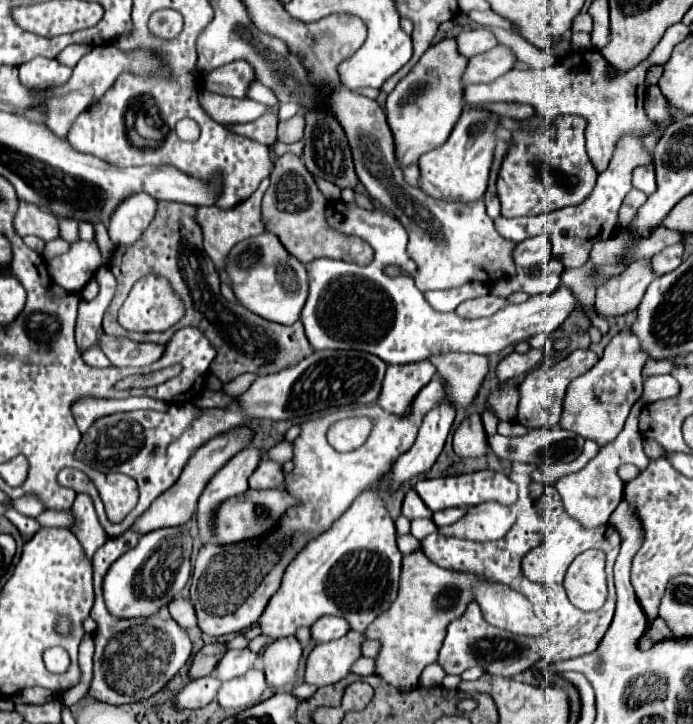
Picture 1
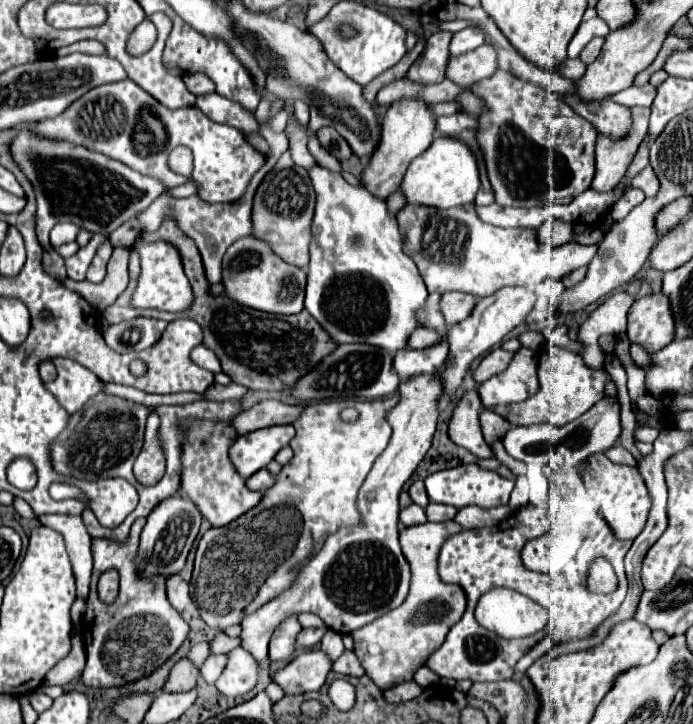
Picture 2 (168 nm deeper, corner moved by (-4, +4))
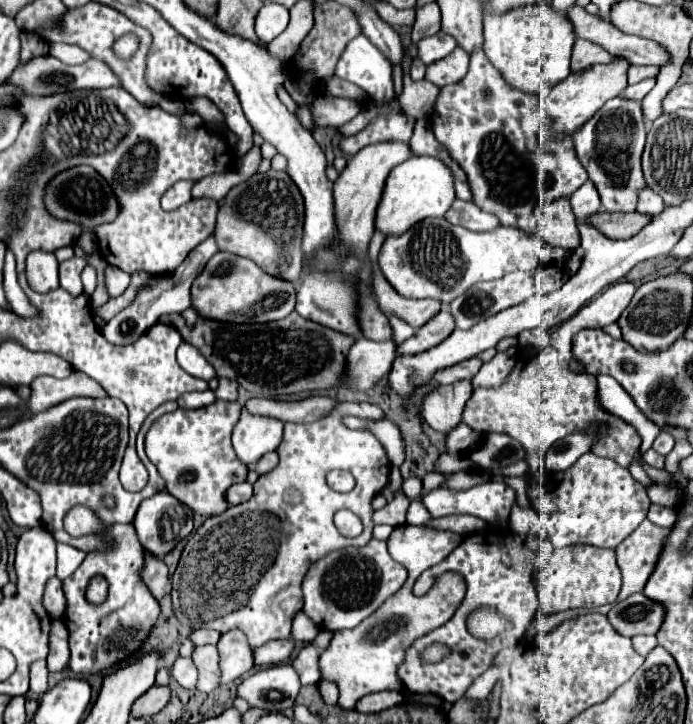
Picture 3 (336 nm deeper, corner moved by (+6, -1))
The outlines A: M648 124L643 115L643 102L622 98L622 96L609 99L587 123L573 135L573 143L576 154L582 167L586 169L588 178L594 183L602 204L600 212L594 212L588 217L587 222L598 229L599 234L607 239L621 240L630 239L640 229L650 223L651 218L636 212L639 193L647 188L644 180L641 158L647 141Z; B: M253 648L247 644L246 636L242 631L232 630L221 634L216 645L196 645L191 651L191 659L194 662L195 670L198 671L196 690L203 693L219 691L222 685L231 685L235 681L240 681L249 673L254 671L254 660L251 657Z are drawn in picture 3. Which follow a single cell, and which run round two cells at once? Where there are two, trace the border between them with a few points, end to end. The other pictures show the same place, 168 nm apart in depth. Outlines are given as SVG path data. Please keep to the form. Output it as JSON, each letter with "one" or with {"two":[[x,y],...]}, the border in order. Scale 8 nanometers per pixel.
{"A":{"two":[[602,209],[609,212],[635,211]]},"B":{"two":[[216,645],[218,666],[219,686]]}}

